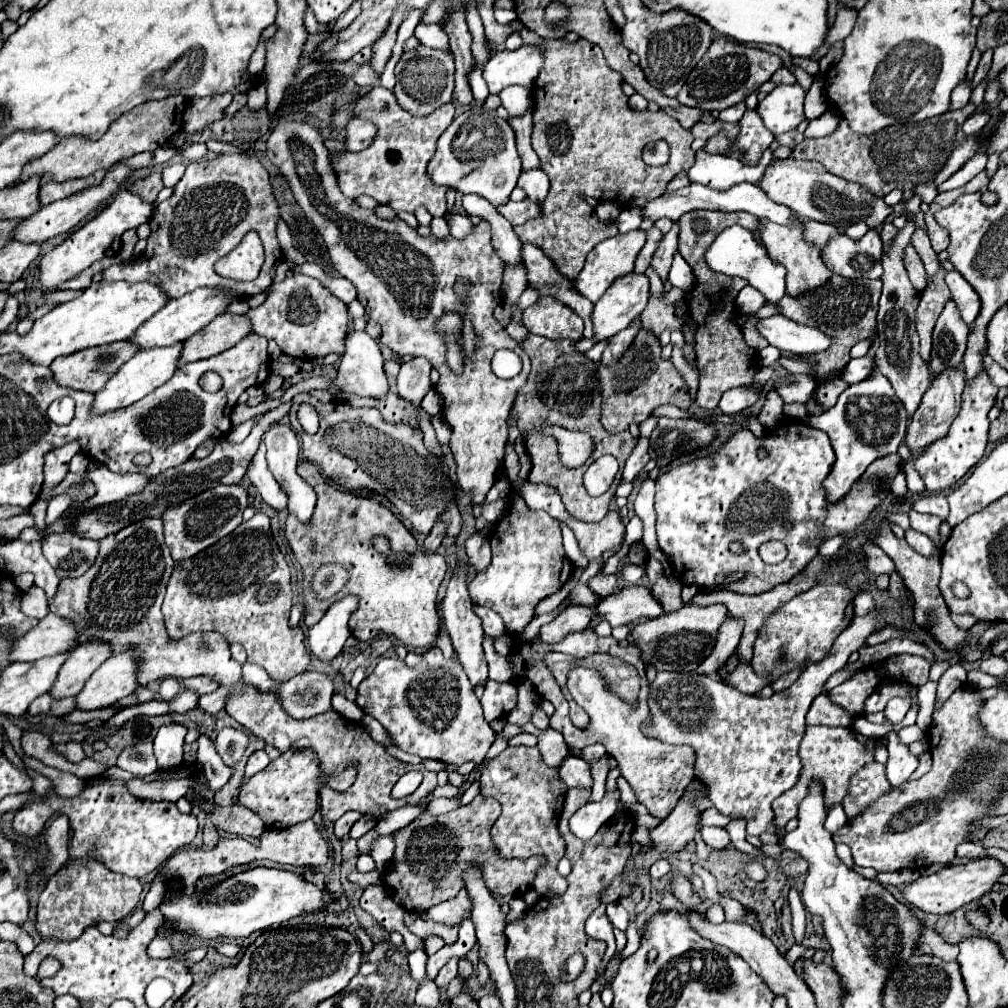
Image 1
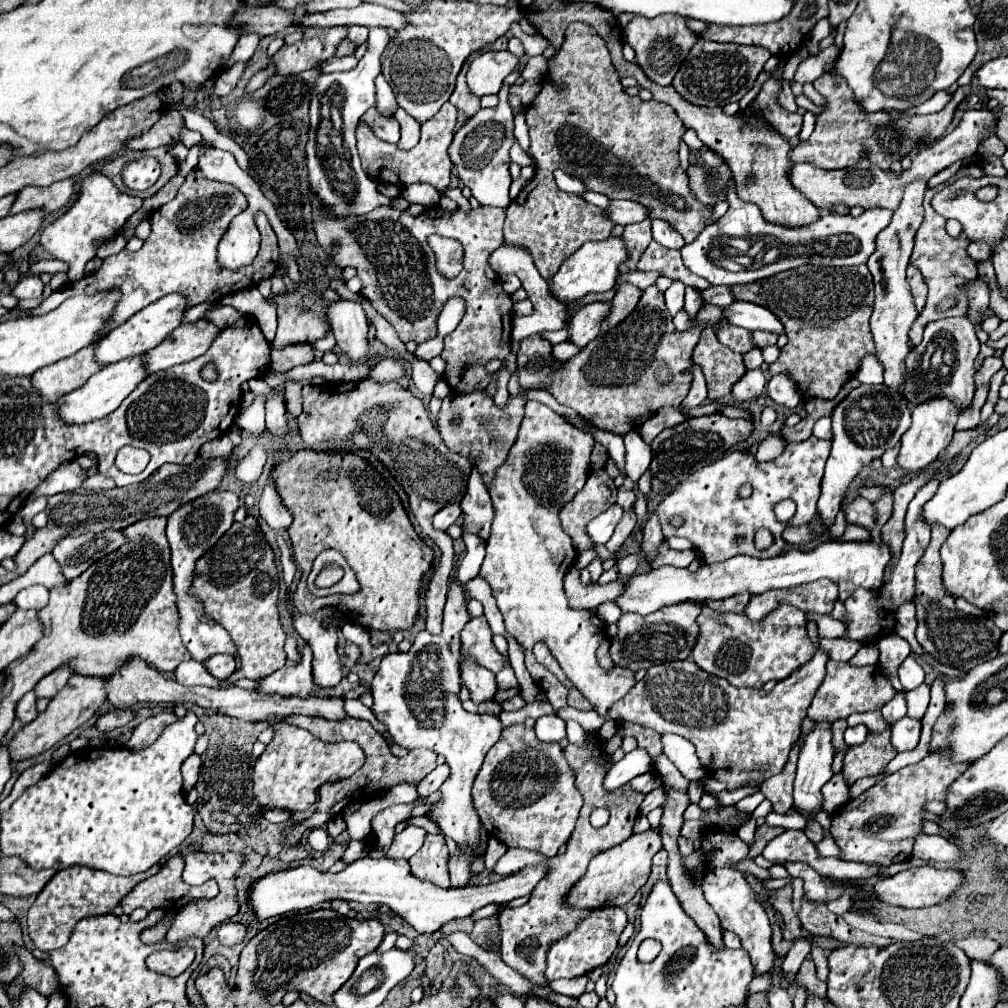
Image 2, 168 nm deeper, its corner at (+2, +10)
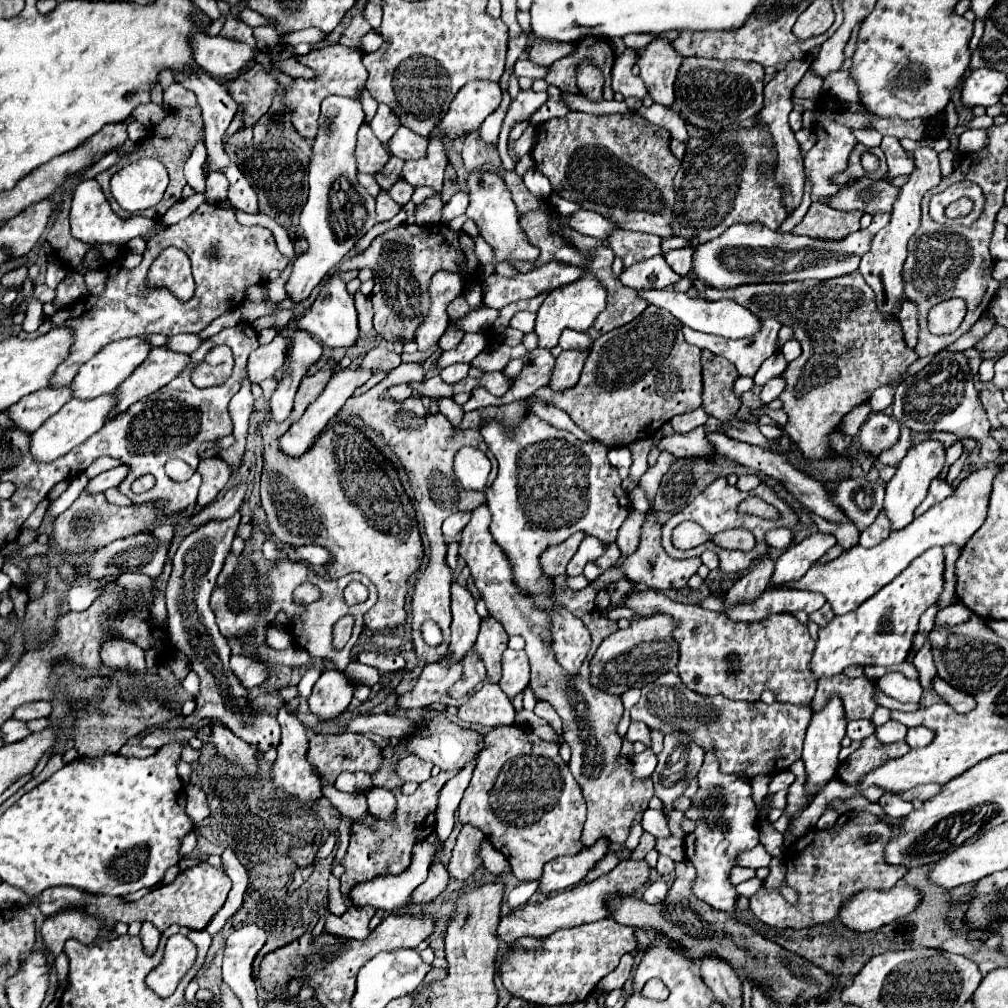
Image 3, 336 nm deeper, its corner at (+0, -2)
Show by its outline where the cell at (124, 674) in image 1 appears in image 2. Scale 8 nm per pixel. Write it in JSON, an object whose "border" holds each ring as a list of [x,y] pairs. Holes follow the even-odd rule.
{"border":[[[72,675],[70,681],[66,683],[66,687],[50,701],[48,709],[44,713],[38,713],[38,717],[34,721],[24,725],[24,729],[20,729],[14,735],[14,739],[8,743],[10,757],[14,761],[20,761],[20,759],[40,755],[46,749],[58,745],[66,735],[70,735],[74,729],[78,729],[82,723],[86,723],[106,703],[106,699],[108,699],[106,679],[90,677],[90,675]]]}

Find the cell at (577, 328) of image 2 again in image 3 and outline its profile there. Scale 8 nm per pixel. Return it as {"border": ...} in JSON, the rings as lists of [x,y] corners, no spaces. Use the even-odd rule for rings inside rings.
{"border":[[[562,351],[556,357],[556,365],[554,365],[548,387],[558,393],[572,389],[572,385],[576,385],[578,377],[580,377],[586,355],[588,353],[580,353],[580,351]]]}

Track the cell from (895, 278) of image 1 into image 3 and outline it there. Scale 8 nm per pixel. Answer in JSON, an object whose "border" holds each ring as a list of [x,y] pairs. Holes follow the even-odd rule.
{"border":[[[920,145],[918,149],[912,151],[912,159],[914,159],[914,173],[908,175],[908,181],[898,191],[898,197],[896,197],[894,207],[892,207],[892,219],[884,229],[880,229],[876,233],[876,237],[872,239],[870,251],[862,257],[860,267],[858,267],[864,281],[874,289],[876,303],[878,303],[880,311],[890,313],[890,315],[896,315],[898,307],[902,303],[902,295],[904,295],[902,265],[906,261],[908,239],[920,227],[920,201],[928,189],[932,189],[934,185],[940,183],[940,177],[942,177],[940,167],[938,167],[938,153],[934,149]]]}

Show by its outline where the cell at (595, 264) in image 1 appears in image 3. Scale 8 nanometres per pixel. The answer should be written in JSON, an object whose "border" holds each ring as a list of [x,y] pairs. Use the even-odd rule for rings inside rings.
{"border":[[[586,273],[580,281],[574,281],[570,285],[564,285],[564,287],[550,291],[548,297],[544,299],[544,303],[540,305],[538,317],[536,317],[534,333],[538,335],[538,347],[540,349],[556,347],[560,333],[564,329],[588,331],[588,327],[592,327],[594,319],[598,317],[600,309],[604,309],[604,307],[606,307],[606,291],[592,273]]]}

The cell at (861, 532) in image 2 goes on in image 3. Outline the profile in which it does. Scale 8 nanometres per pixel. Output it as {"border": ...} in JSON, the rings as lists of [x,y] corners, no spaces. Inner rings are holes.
{"border":[[[802,507],[802,509],[812,517],[812,521],[814,521],[816,527],[818,527],[818,531],[832,533],[832,537],[836,537],[838,545],[842,545],[844,549],[850,549],[850,547],[854,547],[854,545],[858,543],[860,531],[856,529],[856,525],[852,525],[852,523],[834,523],[834,521],[826,521],[826,519],[822,519],[820,515],[812,513],[808,507]]]}

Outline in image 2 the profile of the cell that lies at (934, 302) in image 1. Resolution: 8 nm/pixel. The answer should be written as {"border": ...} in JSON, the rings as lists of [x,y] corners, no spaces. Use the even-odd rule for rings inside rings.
{"border":[[[974,161],[974,163],[970,163],[970,165],[959,169],[949,182],[940,184],[934,189],[926,190],[926,199],[924,199],[926,215],[924,215],[922,227],[920,227],[918,233],[916,233],[914,253],[912,253],[910,263],[914,263],[914,265],[922,271],[922,275],[924,275],[924,279],[926,279],[926,285],[928,285],[928,299],[926,299],[926,305],[924,305],[922,313],[918,315],[918,319],[916,319],[914,325],[912,325],[912,331],[910,331],[910,341],[912,341],[912,345],[920,345],[924,327],[926,327],[930,321],[940,319],[942,315],[966,315],[968,301],[966,301],[966,295],[964,295],[964,291],[962,291],[962,285],[976,277],[976,265],[974,265],[974,261],[966,255],[966,245],[968,245],[970,241],[958,243],[956,239],[952,239],[952,237],[946,233],[946,229],[944,229],[946,219],[940,217],[940,215],[930,215],[930,199],[945,186],[952,184],[962,177],[980,178],[982,175],[984,175],[984,173],[982,173],[982,165],[980,165],[978,161]],[[946,297],[954,297],[954,299],[956,299],[956,305],[950,307],[950,309],[946,309],[946,311],[938,311],[938,303],[940,303],[942,299],[946,299]]]}

